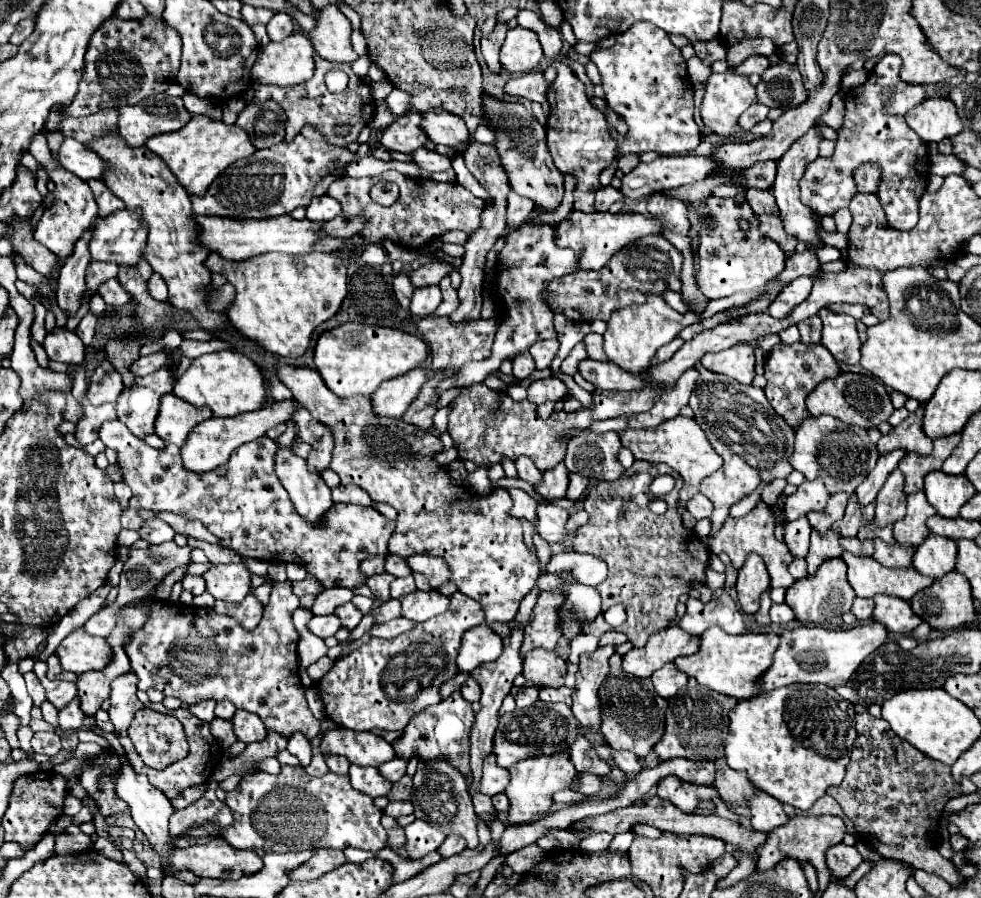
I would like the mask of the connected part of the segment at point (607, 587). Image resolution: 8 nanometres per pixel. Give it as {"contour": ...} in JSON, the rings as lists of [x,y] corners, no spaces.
{"contour":[[[635,471],[617,481],[601,481],[593,485],[583,501],[589,523],[579,527],[573,549],[603,559],[609,565],[607,579],[597,585],[603,599],[603,609],[621,603],[627,619],[617,631],[625,633],[633,647],[643,647],[651,633],[661,631],[675,619],[675,605],[679,595],[687,593],[689,581],[705,581],[705,567],[709,549],[699,541],[693,531],[687,531],[675,511],[679,491],[683,487],[681,475],[673,475],[677,485],[671,493],[663,495],[667,503],[665,515],[655,515],[649,509],[653,495],[647,487],[653,481],[649,471]]]}

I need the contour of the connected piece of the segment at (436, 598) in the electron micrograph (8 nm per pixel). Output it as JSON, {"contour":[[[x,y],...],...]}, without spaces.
{"contour":[[[437,589],[431,591],[413,591],[409,595],[403,595],[401,599],[401,615],[407,619],[413,619],[415,623],[423,623],[435,615],[441,615],[447,611],[451,597],[439,593]]]}

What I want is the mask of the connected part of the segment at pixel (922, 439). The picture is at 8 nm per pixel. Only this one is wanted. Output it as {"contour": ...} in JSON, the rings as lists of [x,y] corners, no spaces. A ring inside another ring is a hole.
{"contour":[[[923,405],[915,413],[911,413],[901,425],[893,427],[889,435],[883,435],[879,439],[877,443],[879,455],[885,455],[895,449],[903,449],[905,453],[917,453],[921,457],[931,455],[933,441],[923,435],[921,419],[923,419]]]}

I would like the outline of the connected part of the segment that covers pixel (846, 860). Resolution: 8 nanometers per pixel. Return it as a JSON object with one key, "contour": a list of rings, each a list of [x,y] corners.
{"contour":[[[845,843],[831,847],[825,857],[827,857],[827,867],[831,869],[831,875],[835,875],[835,877],[851,875],[851,871],[855,871],[863,861],[859,851]]]}

